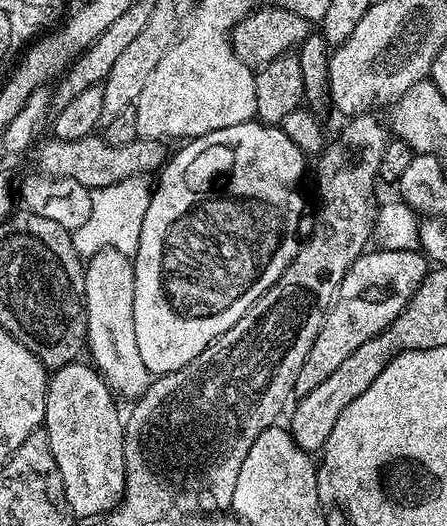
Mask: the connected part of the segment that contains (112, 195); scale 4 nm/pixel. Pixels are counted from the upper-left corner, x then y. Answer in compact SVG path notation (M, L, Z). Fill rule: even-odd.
M145 175L127 177L116 185L91 190L92 213L88 213L88 221L72 233L76 253L88 260L100 253L100 249L111 247L133 257L140 245L140 229L144 225L144 213L148 213L151 190L151 180Z

